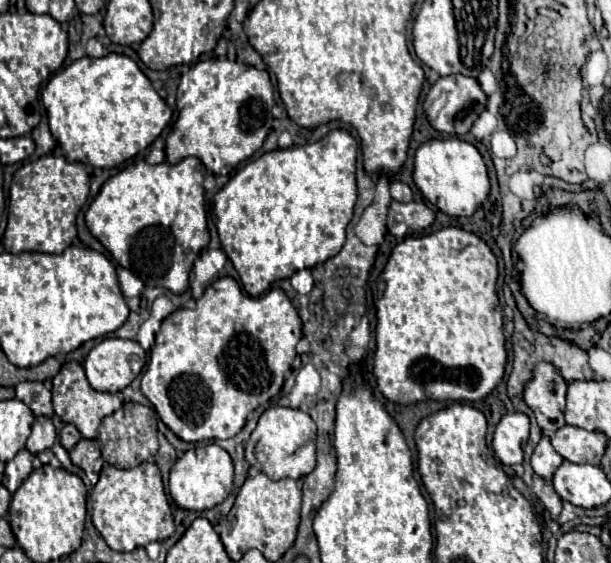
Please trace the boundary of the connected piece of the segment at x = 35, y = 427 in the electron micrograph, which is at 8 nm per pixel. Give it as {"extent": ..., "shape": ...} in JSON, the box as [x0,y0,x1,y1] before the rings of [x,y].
{"extent":[26,416,56,454],"shape":[[[46,416],[36,418],[32,424],[28,442],[26,442],[26,450],[32,454],[40,454],[40,452],[52,448],[54,442],[56,442],[56,428],[54,428],[52,420]]]}

